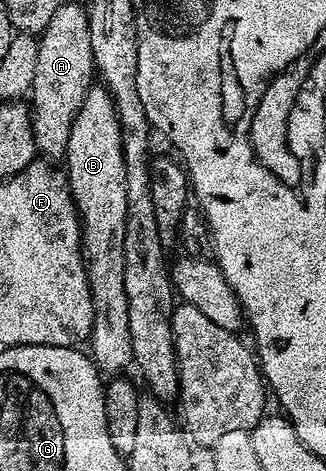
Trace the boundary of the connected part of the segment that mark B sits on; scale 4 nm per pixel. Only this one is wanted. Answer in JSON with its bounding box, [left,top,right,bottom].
[65,84,132,374]

